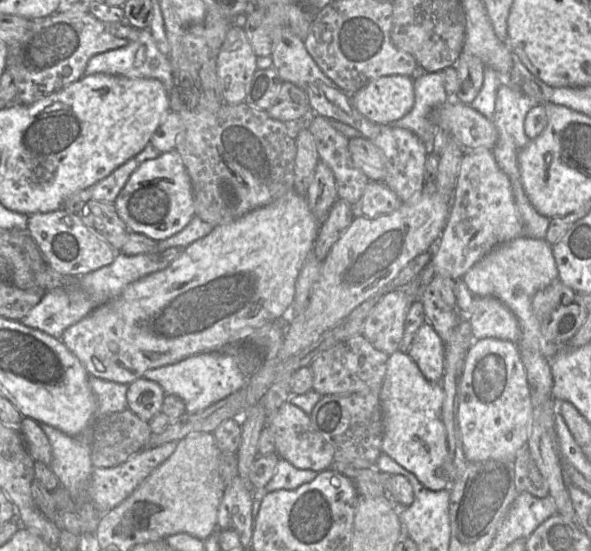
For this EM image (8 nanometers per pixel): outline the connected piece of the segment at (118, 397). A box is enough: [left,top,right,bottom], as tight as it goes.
[89,375,128,420]

